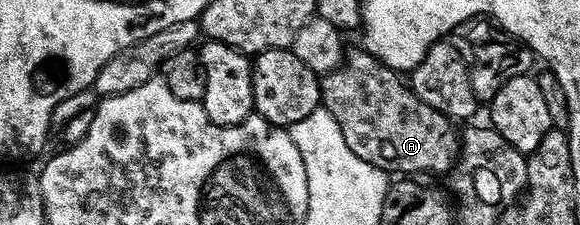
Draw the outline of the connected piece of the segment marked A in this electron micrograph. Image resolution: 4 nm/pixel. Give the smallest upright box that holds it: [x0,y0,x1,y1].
[320,50,458,177]

